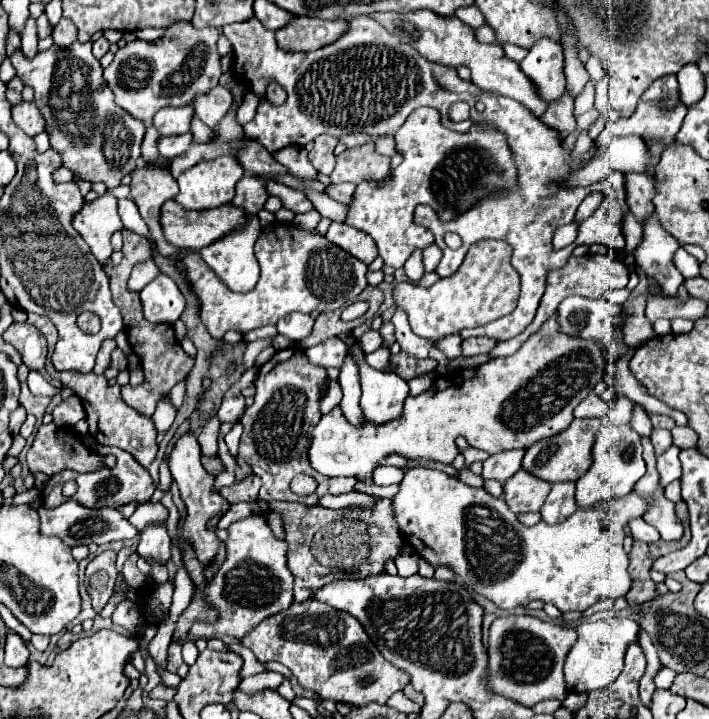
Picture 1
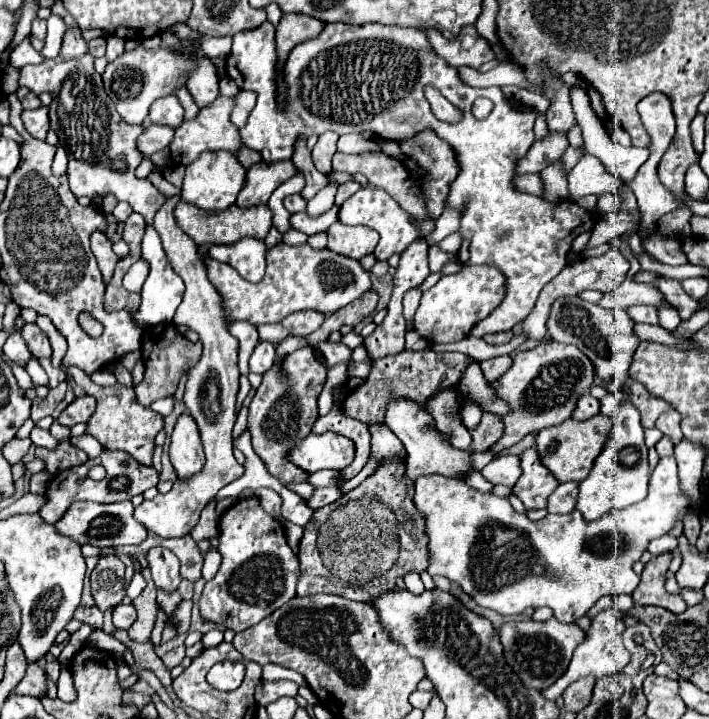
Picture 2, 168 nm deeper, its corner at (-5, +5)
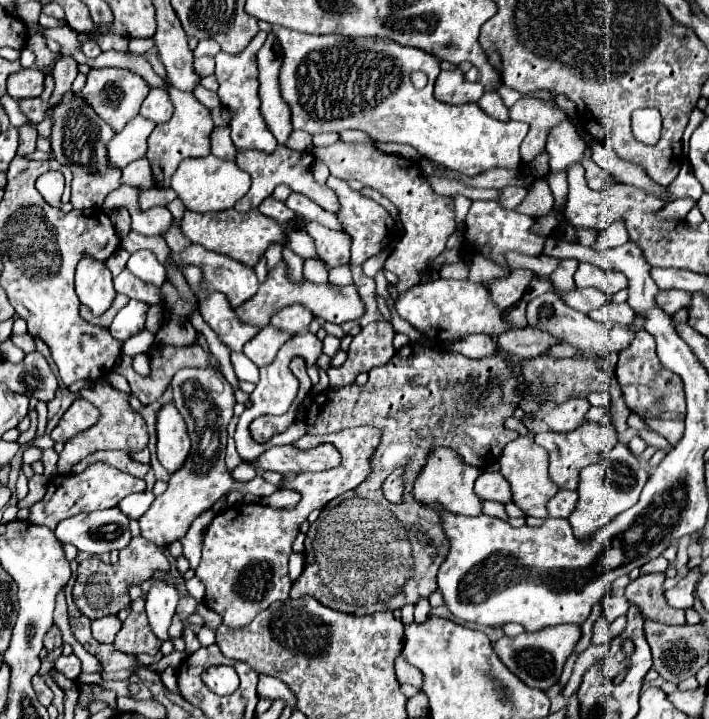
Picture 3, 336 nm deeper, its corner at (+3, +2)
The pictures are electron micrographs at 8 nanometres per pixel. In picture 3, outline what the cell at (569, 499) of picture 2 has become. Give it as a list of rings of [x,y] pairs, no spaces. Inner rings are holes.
[[[557,491],[557,495],[547,503],[549,509],[549,517],[563,517],[567,519],[569,513],[575,509],[577,505],[577,491]]]

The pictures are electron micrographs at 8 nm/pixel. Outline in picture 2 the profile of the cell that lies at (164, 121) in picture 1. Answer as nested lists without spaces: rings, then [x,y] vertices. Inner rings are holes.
[[[165,96],[165,98],[155,100],[151,104],[151,110],[149,110],[149,120],[153,124],[165,124],[165,126],[171,126],[171,128],[181,126],[183,106],[179,104],[177,96]]]

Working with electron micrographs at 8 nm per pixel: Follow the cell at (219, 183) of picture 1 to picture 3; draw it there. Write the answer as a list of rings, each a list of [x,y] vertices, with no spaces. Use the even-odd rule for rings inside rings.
[[[215,155],[185,159],[171,177],[171,189],[177,191],[179,199],[185,203],[189,211],[197,211],[197,213],[225,211],[231,209],[249,189],[249,173],[241,171],[235,165],[235,161],[225,161]]]

